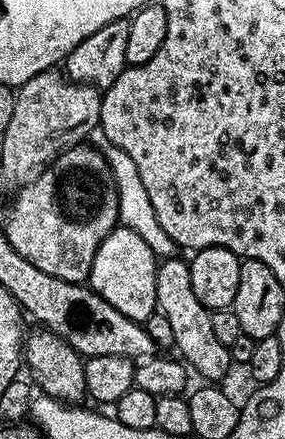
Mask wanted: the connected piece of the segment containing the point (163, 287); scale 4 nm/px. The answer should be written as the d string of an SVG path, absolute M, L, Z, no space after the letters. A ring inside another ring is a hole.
M166 257L158 264L156 273L156 301L158 310L168 317L172 325L172 337L177 354L191 368L194 367L203 375L206 381L222 381L226 375L226 370L232 367L229 347L220 345L220 341L215 336L212 329L212 317L209 309L196 297L196 292L192 290L192 273L190 264L184 258ZM194 366L194 367L193 367Z

